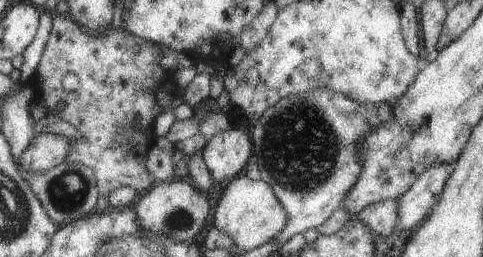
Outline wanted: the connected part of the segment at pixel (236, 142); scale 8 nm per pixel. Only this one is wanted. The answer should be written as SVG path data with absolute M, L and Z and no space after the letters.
M230 127L213 135L202 155L216 183L231 181L249 161L251 139L243 127Z

